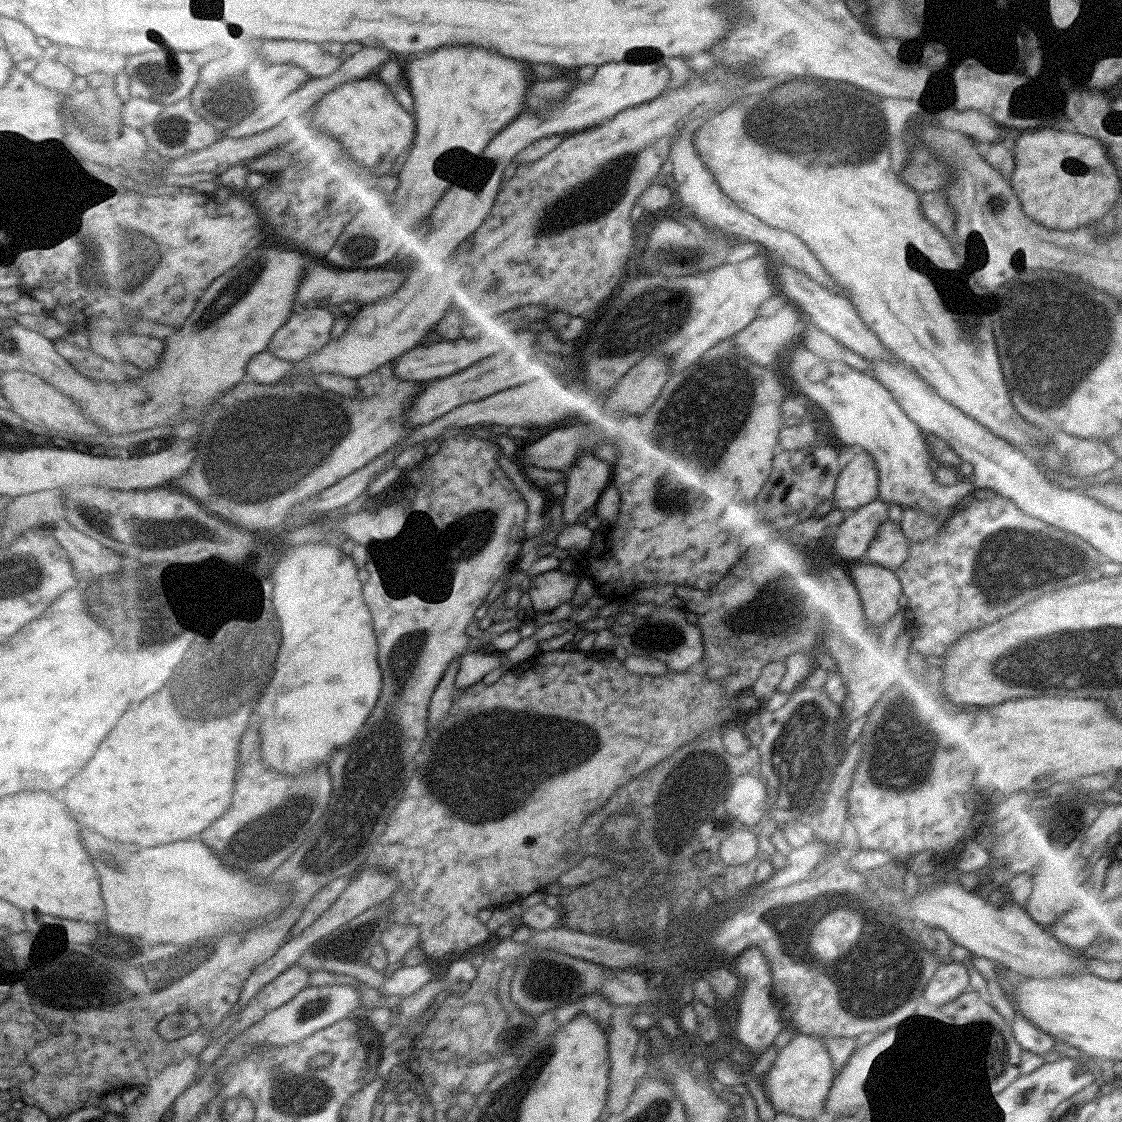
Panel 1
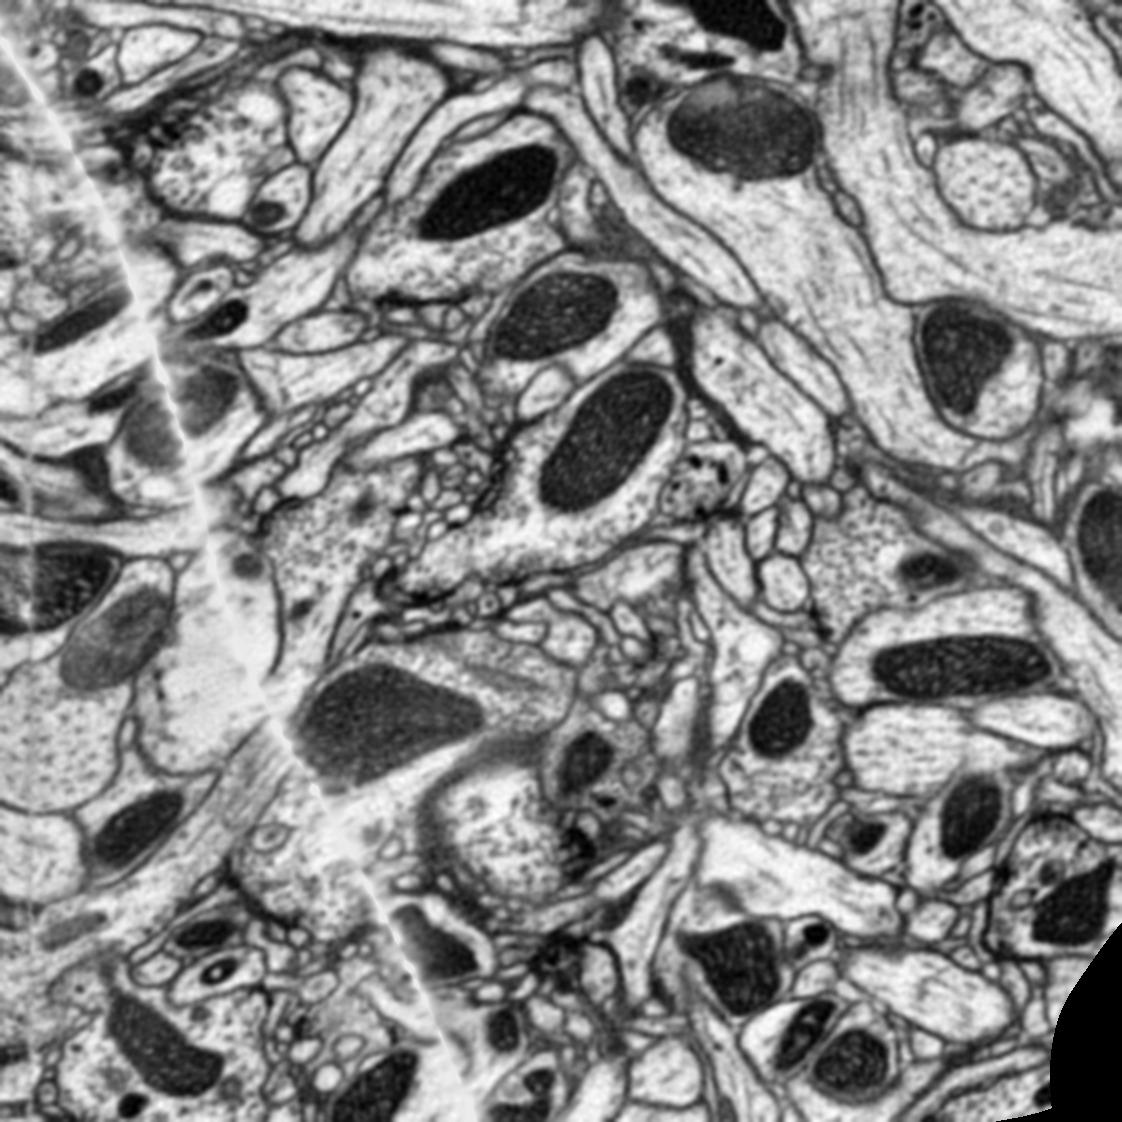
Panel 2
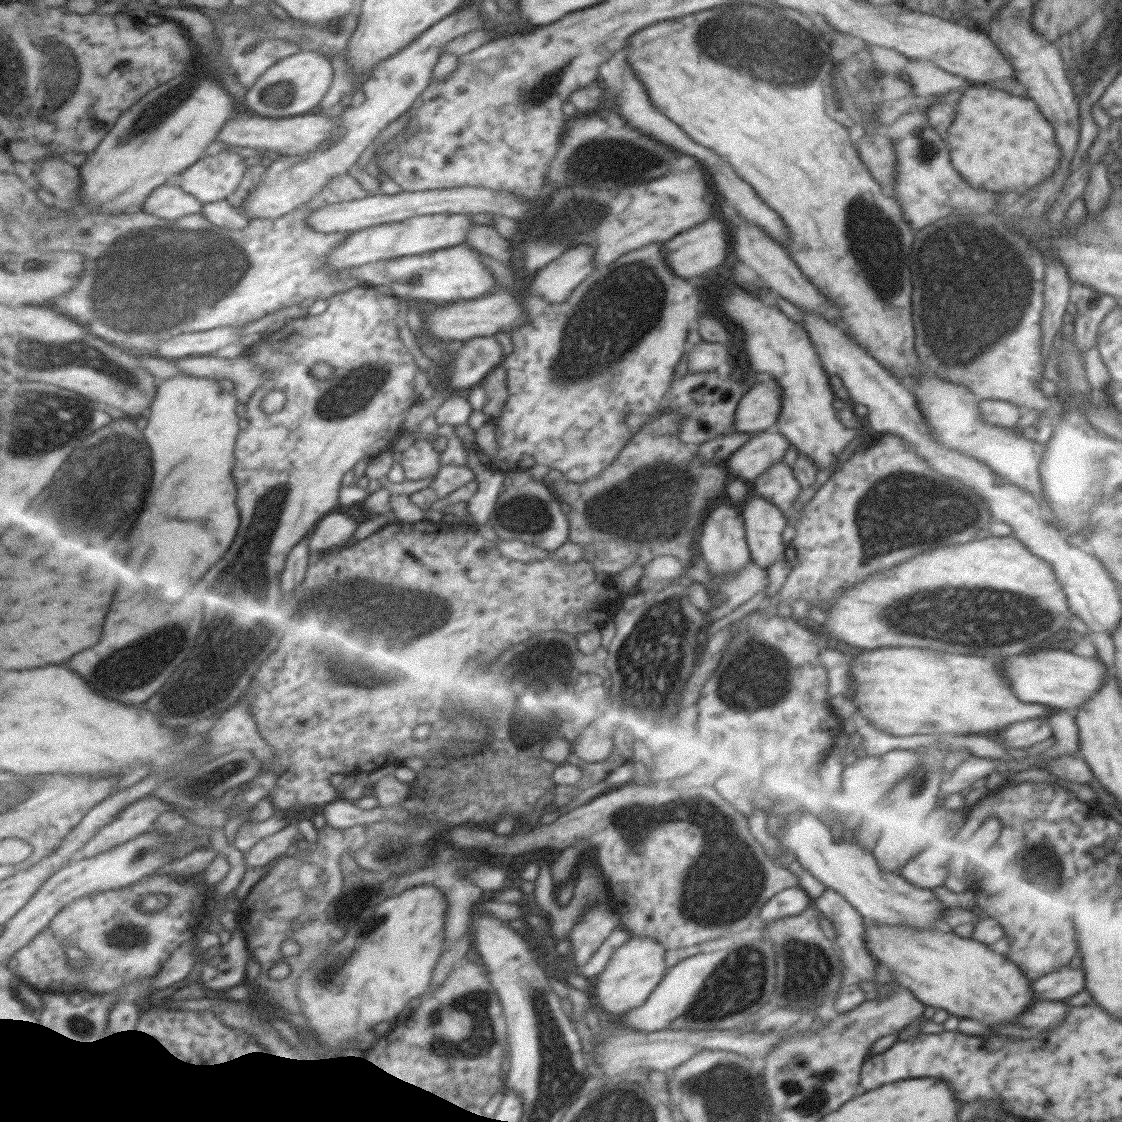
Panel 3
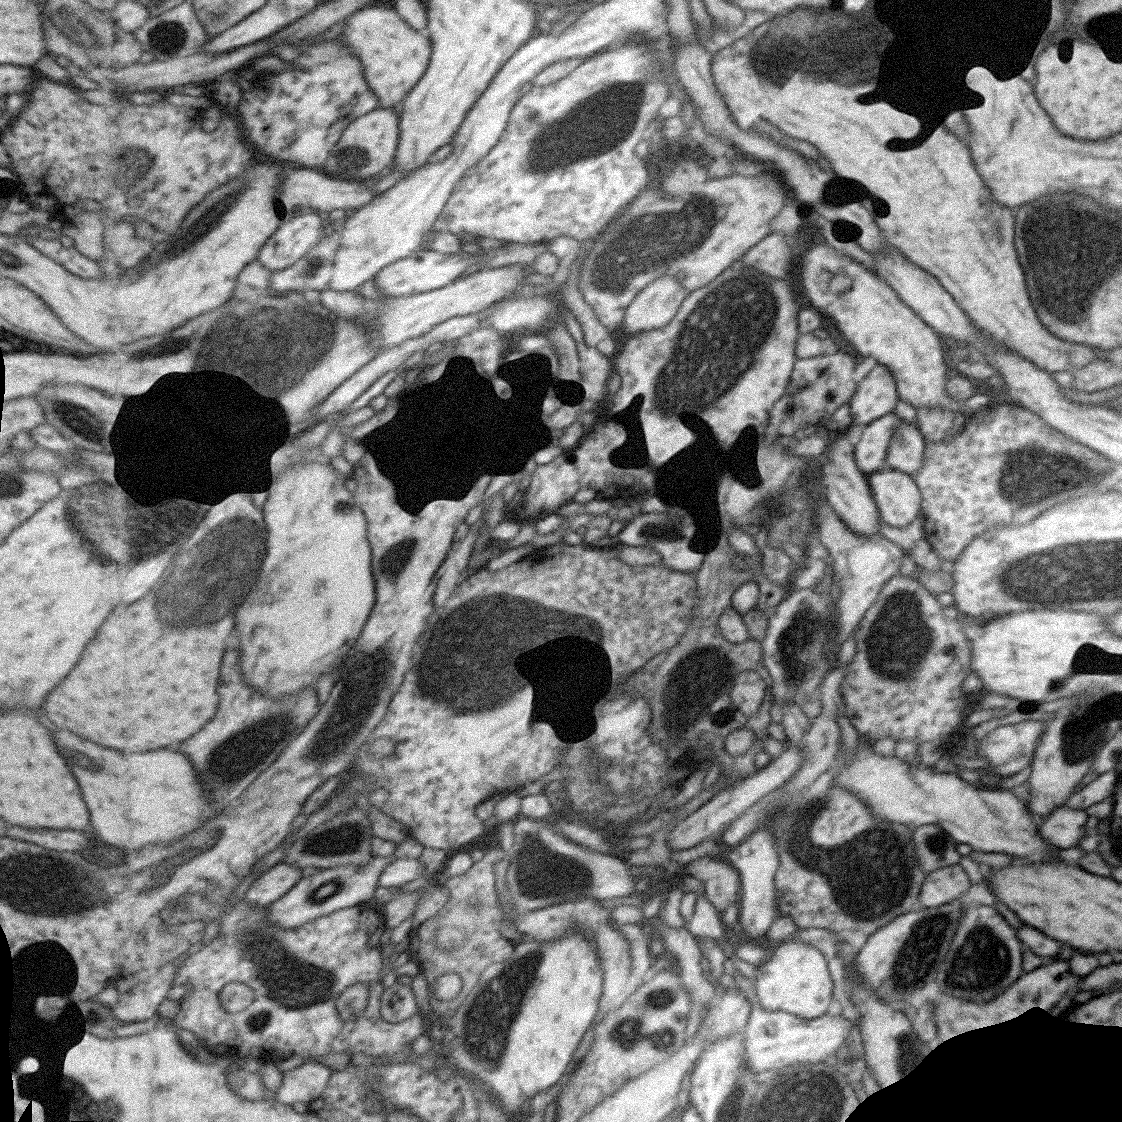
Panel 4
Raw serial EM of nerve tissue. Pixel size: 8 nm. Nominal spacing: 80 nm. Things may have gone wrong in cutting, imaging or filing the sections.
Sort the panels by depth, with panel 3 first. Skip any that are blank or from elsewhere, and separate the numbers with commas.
3, 1, 4, 2

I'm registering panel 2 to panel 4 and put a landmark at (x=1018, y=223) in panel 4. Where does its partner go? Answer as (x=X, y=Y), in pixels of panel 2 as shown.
(x=915, y=317)

